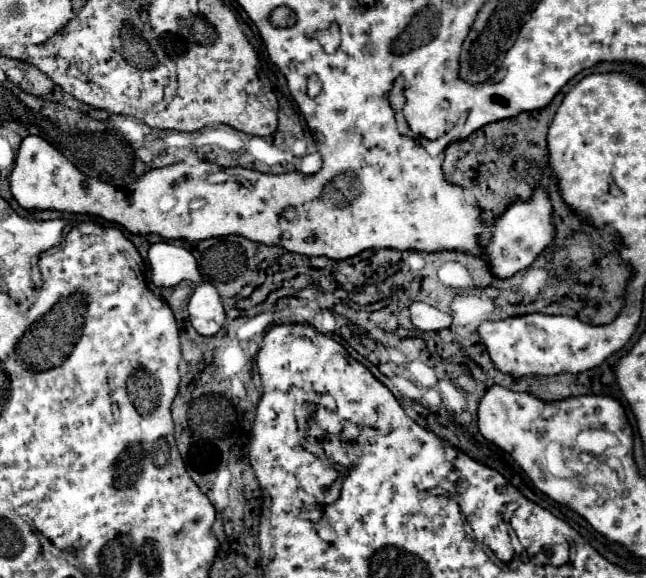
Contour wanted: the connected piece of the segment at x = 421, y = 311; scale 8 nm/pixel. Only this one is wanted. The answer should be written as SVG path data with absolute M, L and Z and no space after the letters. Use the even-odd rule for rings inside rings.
M420 301L410 305L410 315L412 315L412 323L422 331L438 331L452 323L451 315Z

